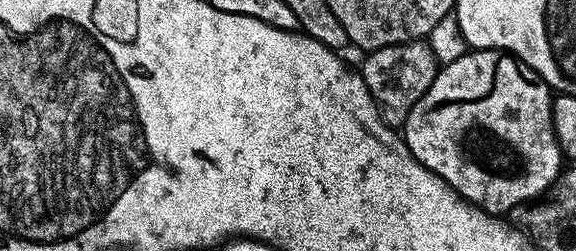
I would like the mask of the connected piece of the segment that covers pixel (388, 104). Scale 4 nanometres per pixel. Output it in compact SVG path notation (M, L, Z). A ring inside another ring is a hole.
M414 40L397 43L369 52L360 65L360 74L379 109L379 115L388 127L401 128L412 105L423 96L435 80L438 62L429 44Z

